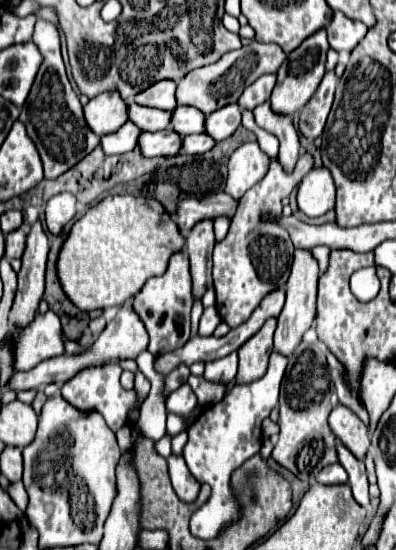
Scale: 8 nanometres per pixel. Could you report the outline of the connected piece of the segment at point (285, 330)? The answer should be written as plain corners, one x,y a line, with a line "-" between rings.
304,249
294,251
290,277
286,281
286,305
278,315
278,327
274,333
274,349
282,355
290,355
296,349
296,345
302,341
302,335
310,329
316,317
319,272
318,261
310,251
304,251

